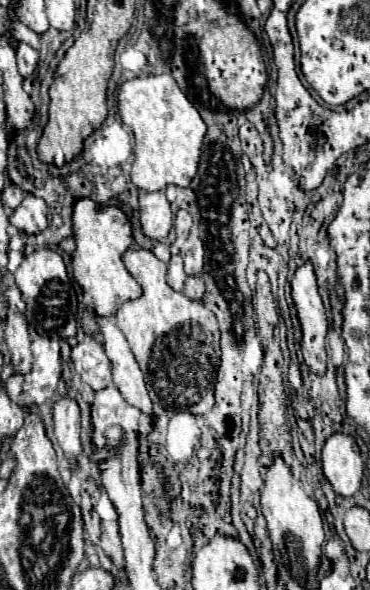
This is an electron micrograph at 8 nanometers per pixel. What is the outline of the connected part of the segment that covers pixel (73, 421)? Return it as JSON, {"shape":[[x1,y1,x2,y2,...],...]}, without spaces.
{"shape":[[63,394,53,404,53,420,55,420,55,436,63,448,63,452,71,458,73,468,77,466,75,456,81,452,81,438,79,438,79,406,75,398,69,394]]}

